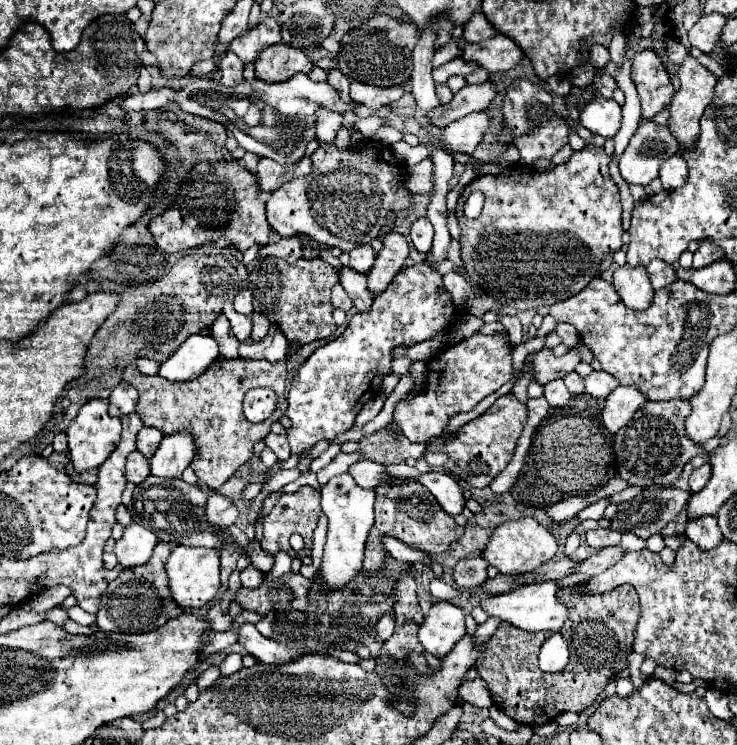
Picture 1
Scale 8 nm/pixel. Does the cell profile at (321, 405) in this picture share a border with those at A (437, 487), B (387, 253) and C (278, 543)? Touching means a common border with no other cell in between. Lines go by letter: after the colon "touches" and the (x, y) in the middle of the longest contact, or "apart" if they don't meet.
A: apart
B: touches (391, 282)
C: apart

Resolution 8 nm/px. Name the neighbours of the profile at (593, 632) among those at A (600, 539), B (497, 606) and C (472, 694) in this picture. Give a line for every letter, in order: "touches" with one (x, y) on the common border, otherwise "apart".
A: apart
B: touches (527, 631)
C: touches (488, 688)

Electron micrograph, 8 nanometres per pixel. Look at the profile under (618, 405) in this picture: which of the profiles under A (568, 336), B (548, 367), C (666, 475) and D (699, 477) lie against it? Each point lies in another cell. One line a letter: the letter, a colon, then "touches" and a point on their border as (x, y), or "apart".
A: apart
B: apart
C: touches (630, 419)
D: apart

